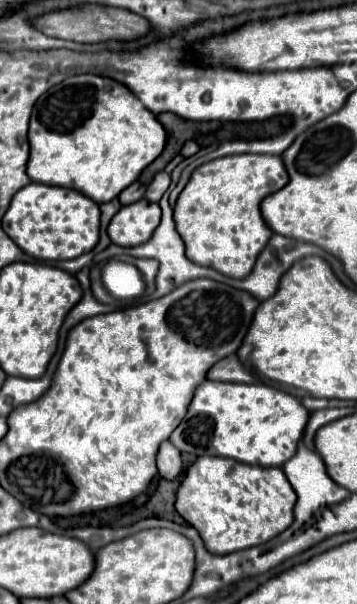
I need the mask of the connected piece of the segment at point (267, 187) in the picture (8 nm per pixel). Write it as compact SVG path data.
M237 154L237 156L223 156L199 166L193 174L175 204L175 224L177 232L181 234L187 250L187 258L199 266L211 266L217 272L231 276L231 278L245 278L259 256L259 252L267 246L273 230L265 224L259 204L265 196L281 190L289 182L287 170L279 156L265 156L265 154Z

